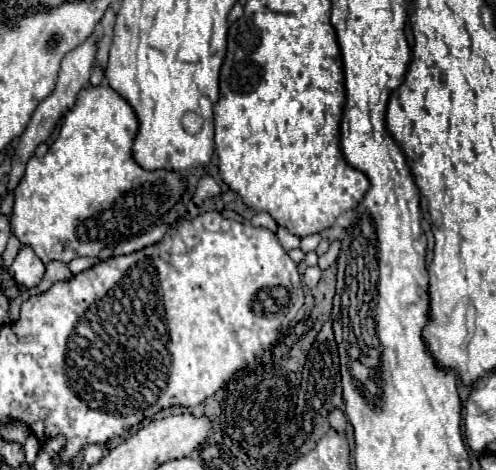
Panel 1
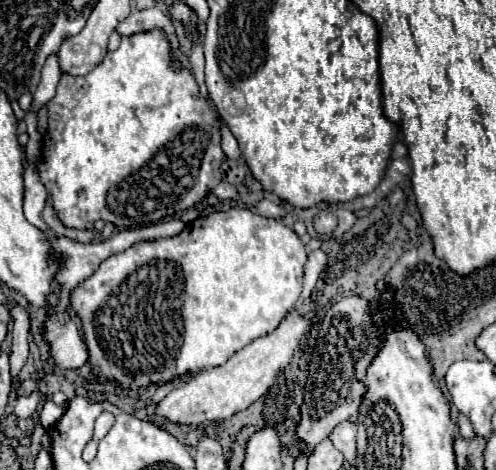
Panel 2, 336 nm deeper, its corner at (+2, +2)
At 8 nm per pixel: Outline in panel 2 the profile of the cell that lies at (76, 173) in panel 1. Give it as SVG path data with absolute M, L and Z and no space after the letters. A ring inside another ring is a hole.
M158 28L148 30L148 32L138 32L138 34L132 34L132 36L122 36L122 42L120 42L118 50L108 52L106 58L86 76L64 74L60 78L56 96L46 104L46 108L48 108L48 132L46 132L46 142L44 142L44 150L42 150L42 162L40 162L42 164L42 184L46 184L46 190L52 198L52 202L54 202L54 208L56 208L60 220L70 228L92 228L96 220L112 222L120 230L154 224L154 222L164 220L166 216L176 216L176 214L196 206L222 180L220 164L226 160L226 154L220 148L222 120L218 118L218 112L210 104L210 100L200 94L198 82L194 80L194 74L192 74L190 66L186 66L186 64L174 66L172 44L164 36L164 32L158 30Z

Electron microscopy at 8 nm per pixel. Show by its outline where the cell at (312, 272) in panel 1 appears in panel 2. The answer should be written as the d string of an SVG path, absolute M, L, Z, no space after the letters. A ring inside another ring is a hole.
M314 250L314 252L308 256L306 270L304 270L304 290L302 290L300 300L308 298L308 296L310 296L310 292L314 290L316 280L318 280L320 272L322 272L322 270L324 270L324 266L326 266L326 258L328 258L328 256L326 256L322 250Z

